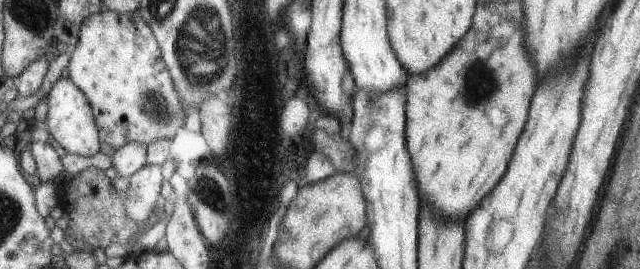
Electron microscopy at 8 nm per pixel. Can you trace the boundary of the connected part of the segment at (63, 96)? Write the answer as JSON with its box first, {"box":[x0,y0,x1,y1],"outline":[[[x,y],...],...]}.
{"box":[47,76,100,156],"outline":[[[60,76],[53,87],[47,92],[48,115],[47,130],[57,144],[66,152],[79,156],[93,156],[100,151],[98,128],[93,116],[91,105],[84,92],[77,88],[76,83],[70,78]]]}

